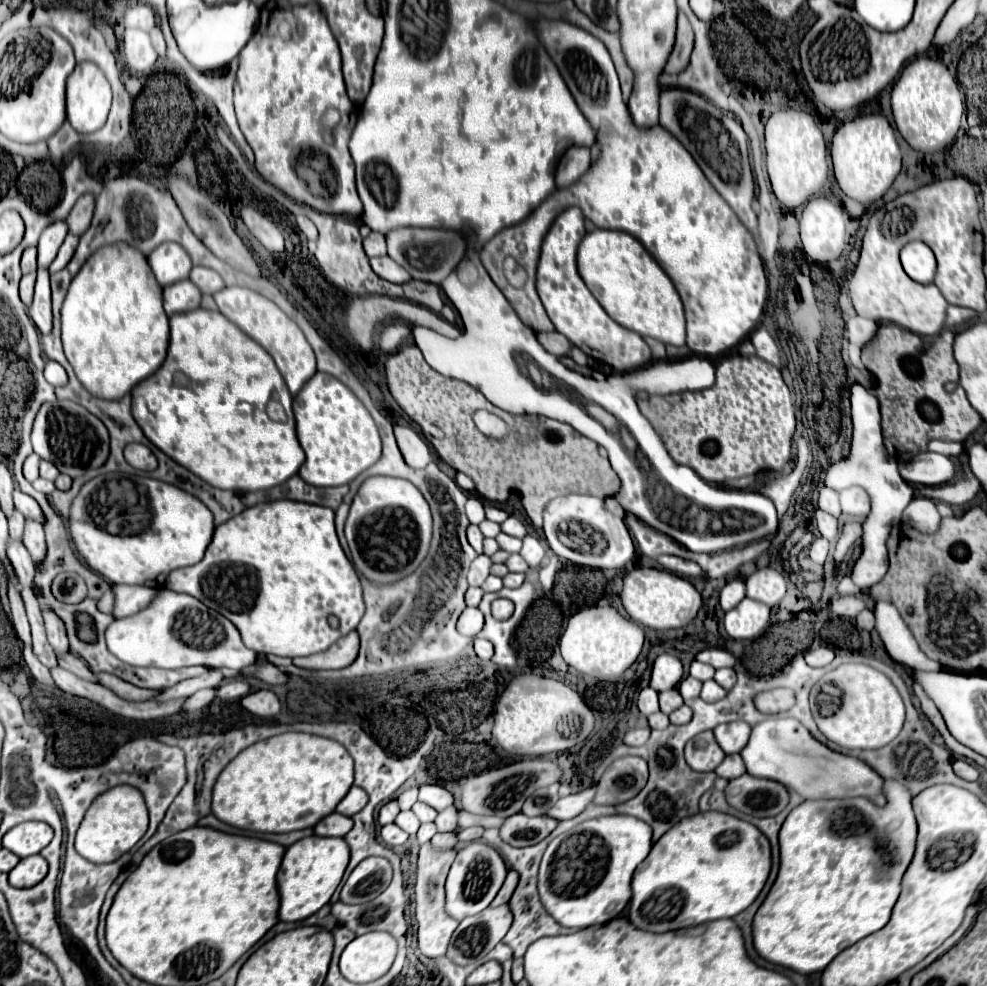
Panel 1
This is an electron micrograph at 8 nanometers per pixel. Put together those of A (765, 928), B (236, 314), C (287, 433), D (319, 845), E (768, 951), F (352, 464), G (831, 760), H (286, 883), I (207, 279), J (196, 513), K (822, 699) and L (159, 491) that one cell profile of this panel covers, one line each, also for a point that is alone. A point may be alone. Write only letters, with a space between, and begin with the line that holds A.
A E
B
C
D H
F
G
I
J L
K

